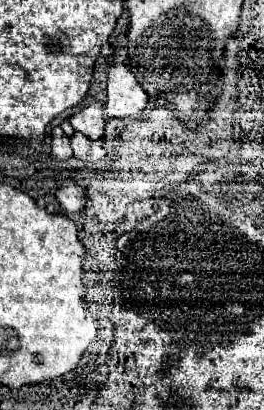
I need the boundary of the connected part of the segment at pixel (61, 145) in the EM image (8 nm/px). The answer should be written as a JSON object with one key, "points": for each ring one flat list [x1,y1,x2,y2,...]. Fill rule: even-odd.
{"points":[[56,126,52,130,52,156,54,158,70,158,72,156,72,148,70,148,70,138,64,134,64,130,60,126]]}

